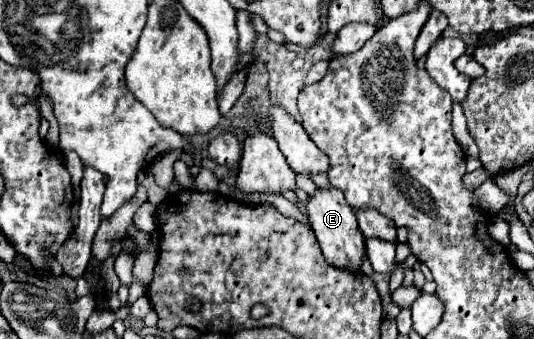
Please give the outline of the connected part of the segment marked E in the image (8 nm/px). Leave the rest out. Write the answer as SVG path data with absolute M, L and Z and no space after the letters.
M332 185L326 187L326 189L318 187L316 193L308 197L306 217L308 217L308 223L310 223L314 235L316 235L318 243L320 243L320 249L322 249L326 261L332 263L334 267L340 267L340 269L360 271L362 255L366 253L364 235L358 229L354 209L344 199L344 193L338 187L332 187Z

